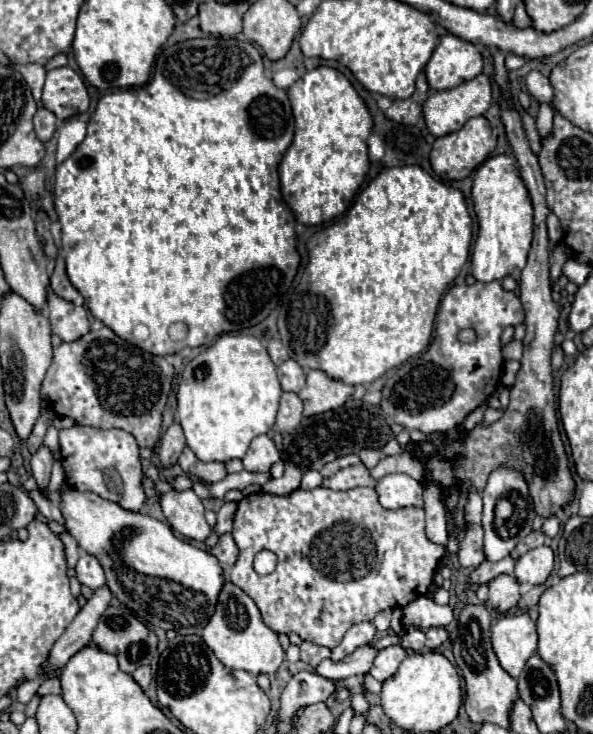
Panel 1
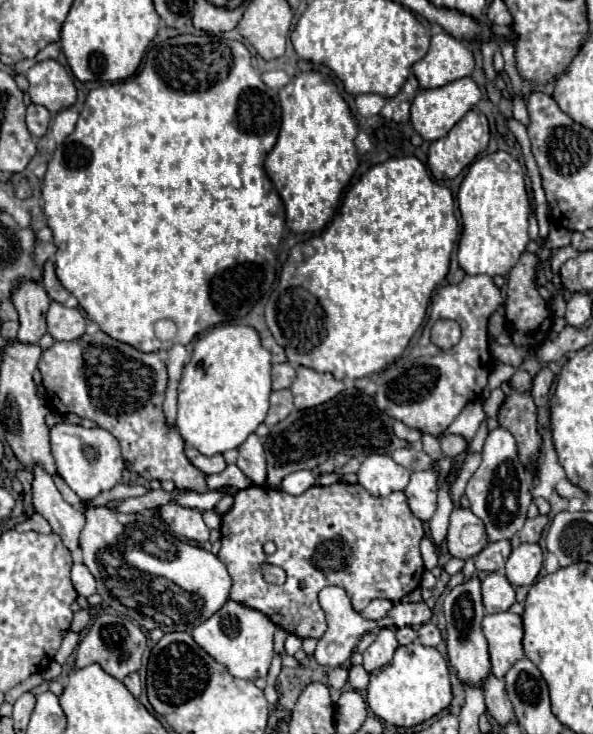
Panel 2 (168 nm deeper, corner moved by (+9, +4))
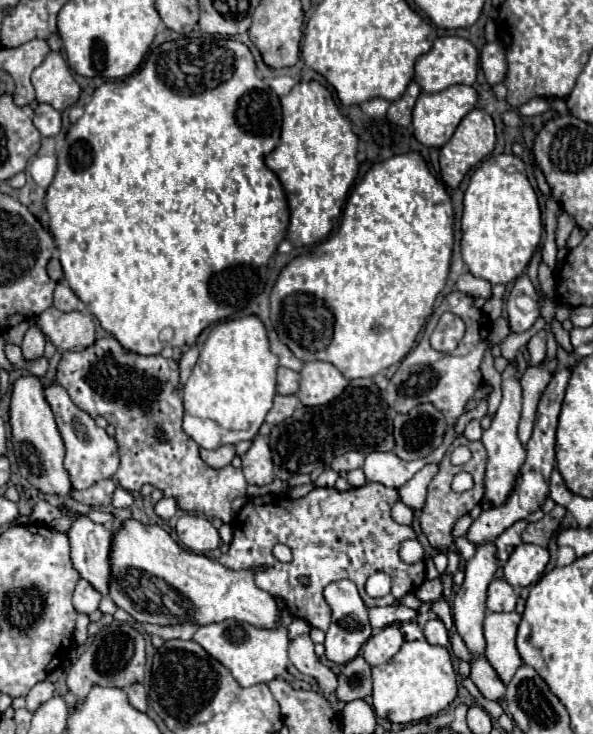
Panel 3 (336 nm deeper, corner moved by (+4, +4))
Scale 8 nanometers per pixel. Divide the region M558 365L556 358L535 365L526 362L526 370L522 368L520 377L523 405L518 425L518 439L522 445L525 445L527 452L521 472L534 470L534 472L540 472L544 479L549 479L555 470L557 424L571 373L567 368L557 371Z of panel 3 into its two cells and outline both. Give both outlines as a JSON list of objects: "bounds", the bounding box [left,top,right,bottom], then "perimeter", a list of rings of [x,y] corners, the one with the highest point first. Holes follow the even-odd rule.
[{"bounds":[518,358,559,445],"perimeter":[[[555,358],[535,365],[526,362],[526,370],[522,368],[520,384],[523,405],[518,425],[518,439],[520,439],[522,445],[526,445],[531,437],[541,394],[547,384],[550,383],[558,365],[559,363]]]},{"bounds":[522,368,570,479],"perimeter":[[[567,368],[555,371],[541,394],[533,431],[525,445],[527,458],[522,465],[522,473],[534,470],[540,472],[544,479],[549,479],[555,470],[557,424],[570,373]]]}]

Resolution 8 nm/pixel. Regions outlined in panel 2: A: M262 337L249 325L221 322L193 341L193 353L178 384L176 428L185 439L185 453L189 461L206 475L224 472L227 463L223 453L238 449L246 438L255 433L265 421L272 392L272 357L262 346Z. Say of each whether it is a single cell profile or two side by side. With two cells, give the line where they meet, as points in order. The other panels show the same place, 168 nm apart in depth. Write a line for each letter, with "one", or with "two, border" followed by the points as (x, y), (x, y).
A: two, border (186, 445), (193, 445), (205, 455), (212, 455), (217, 452), (222, 453)

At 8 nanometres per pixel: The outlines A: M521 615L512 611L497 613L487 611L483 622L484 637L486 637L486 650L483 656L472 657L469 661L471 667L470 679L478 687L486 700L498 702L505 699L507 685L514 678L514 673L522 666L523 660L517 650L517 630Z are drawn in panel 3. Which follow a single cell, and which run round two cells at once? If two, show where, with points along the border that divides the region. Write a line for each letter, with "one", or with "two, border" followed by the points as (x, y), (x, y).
A: two, border (484, 655), (498, 677), (507, 684)

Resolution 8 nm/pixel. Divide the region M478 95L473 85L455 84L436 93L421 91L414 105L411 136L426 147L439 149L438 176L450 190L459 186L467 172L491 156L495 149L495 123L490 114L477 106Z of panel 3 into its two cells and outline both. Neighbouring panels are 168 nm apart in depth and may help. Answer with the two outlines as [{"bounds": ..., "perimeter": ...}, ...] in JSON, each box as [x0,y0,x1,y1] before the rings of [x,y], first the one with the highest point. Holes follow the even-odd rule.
[{"bounds":[410,84,478,149],"perimeter":[[[455,84],[454,86],[449,86],[446,90],[436,93],[421,91],[412,113],[410,128],[411,130],[414,128],[414,132],[411,133],[411,136],[426,147],[440,149],[452,138],[462,118],[469,114],[474,107],[477,107],[478,95],[473,85],[464,84]]]},{"bounds":[438,107,497,189],"perimeter":[[[474,107],[469,114],[466,114],[454,134],[444,146],[439,149],[440,171],[438,176],[448,189],[455,189],[460,185],[469,170],[477,167],[485,158],[492,155],[497,142],[497,135],[494,130],[494,121],[490,114],[480,107]]]}]

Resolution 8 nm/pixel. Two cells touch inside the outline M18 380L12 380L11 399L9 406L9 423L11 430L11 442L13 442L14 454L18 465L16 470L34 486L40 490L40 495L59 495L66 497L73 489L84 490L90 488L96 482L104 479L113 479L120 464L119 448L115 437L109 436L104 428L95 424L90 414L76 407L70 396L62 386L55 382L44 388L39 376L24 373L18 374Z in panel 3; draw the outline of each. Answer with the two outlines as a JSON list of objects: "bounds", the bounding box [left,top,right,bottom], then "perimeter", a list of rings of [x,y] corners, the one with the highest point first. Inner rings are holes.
[{"bounds":[9,373,73,497],"perimeter":[[[24,373],[18,374],[18,380],[12,380],[11,399],[9,406],[9,423],[11,430],[11,442],[13,442],[14,454],[18,465],[16,470],[34,486],[40,490],[40,495],[59,495],[66,497],[73,490],[70,476],[64,468],[65,447],[58,432],[52,408],[46,401],[43,383],[39,376]]]},{"bounds":[44,382,120,490],"perimeter":[[[54,382],[45,388],[44,394],[64,442],[64,468],[68,471],[73,489],[84,490],[100,480],[113,479],[120,464],[115,437],[109,436],[104,428],[98,427],[90,414],[76,407],[62,386]]]}]

